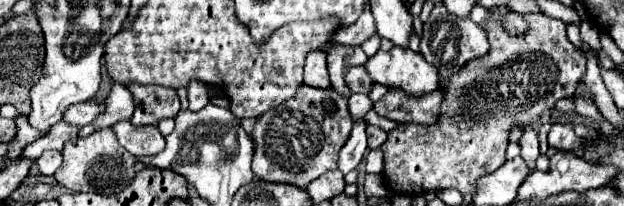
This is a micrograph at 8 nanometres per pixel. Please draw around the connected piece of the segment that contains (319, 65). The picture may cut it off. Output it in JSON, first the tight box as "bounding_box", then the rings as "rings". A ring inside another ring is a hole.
{"bounding_box":[304,49,330,87],"rings":[[[314,49],[306,55],[306,65],[304,65],[304,83],[312,87],[330,87],[328,71],[326,71],[326,53],[320,49]]]}

